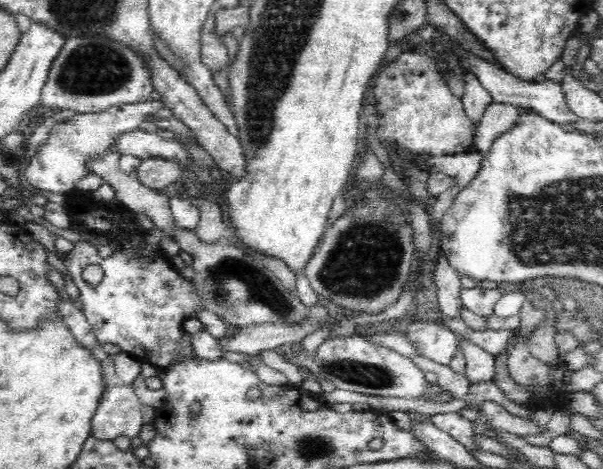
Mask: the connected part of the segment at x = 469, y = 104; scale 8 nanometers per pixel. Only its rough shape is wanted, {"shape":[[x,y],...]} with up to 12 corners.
{"shape":[[463,68],[463,109],[475,129],[493,102],[476,75]]}

